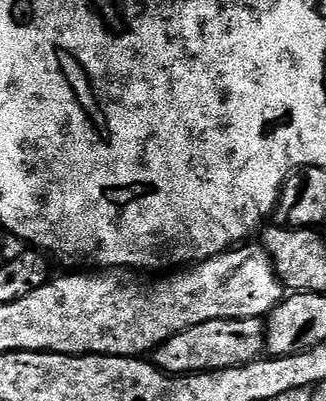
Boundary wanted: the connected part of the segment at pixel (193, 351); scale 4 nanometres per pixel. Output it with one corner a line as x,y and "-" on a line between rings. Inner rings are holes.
224,319
223,321
203,321
203,325
195,325
191,329
183,329
183,333
175,333
167,341
163,341
151,353
154,367
167,375
196,375
198,371
218,371
231,369
239,365
254,363
262,358
265,348
265,324
259,319

